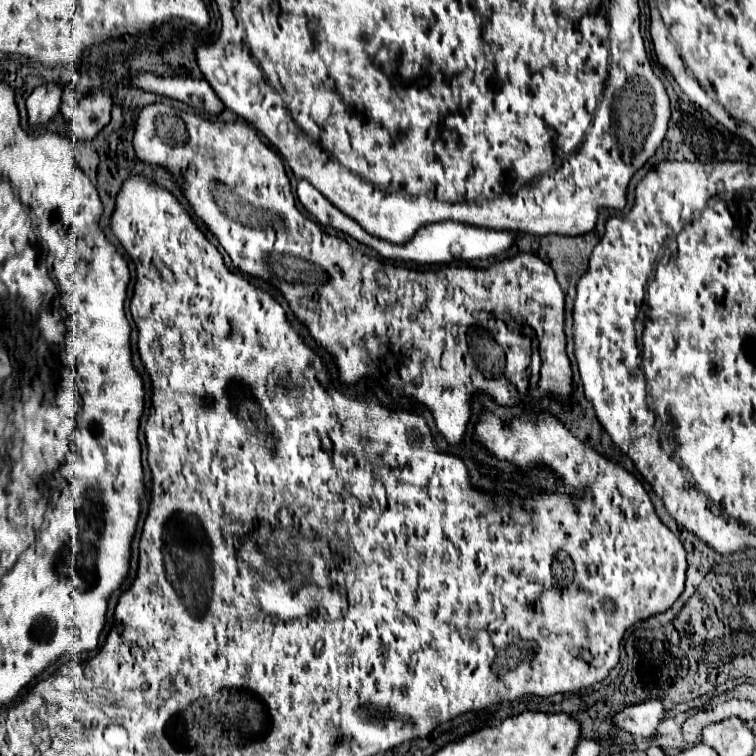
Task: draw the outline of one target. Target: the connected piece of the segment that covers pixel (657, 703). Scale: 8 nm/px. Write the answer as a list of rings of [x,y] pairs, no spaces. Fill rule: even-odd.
[[[648,700],[636,706],[624,708],[620,714],[612,718],[612,722],[634,736],[654,738],[660,722],[664,720],[664,714],[666,714],[666,708],[662,700]]]

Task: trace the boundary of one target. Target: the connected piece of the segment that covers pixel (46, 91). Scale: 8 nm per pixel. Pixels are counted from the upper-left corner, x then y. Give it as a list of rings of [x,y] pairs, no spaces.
[[[50,82],[34,88],[34,92],[26,100],[30,124],[38,126],[48,122],[60,110],[60,98],[62,98],[62,84]]]

